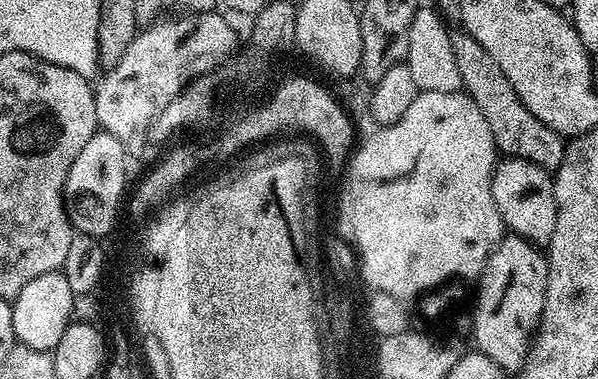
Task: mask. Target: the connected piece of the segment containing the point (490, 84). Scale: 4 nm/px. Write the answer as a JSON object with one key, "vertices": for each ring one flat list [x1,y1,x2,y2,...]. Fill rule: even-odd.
{"vertices":[[455,29,450,32,453,61,457,61,457,73,461,73,462,90,481,109,485,121,489,121,489,133,493,133,496,148,504,156,516,159,528,159,541,165,549,173,561,165,563,160,564,136,558,135,545,121,537,121,529,109,517,97,513,85,509,85,509,77,501,73,501,65,489,57,486,49,481,49,478,41,468,31]]}

